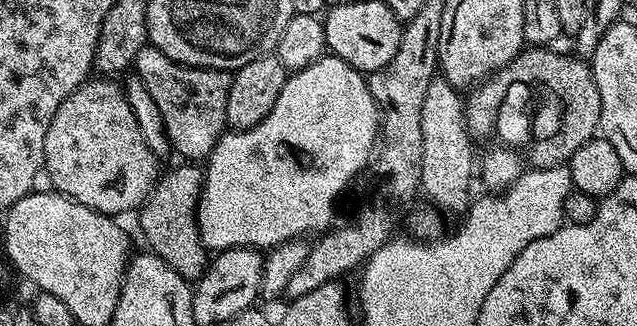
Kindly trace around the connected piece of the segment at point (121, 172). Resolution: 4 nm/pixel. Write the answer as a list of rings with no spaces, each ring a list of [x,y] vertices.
[[[90,78],[71,93],[55,110],[55,118],[47,130],[44,167],[51,176],[54,189],[63,196],[87,206],[104,216],[120,217],[120,212],[140,209],[149,198],[158,179],[158,161],[153,151],[143,142],[143,133],[125,97],[125,89],[109,78]]]

